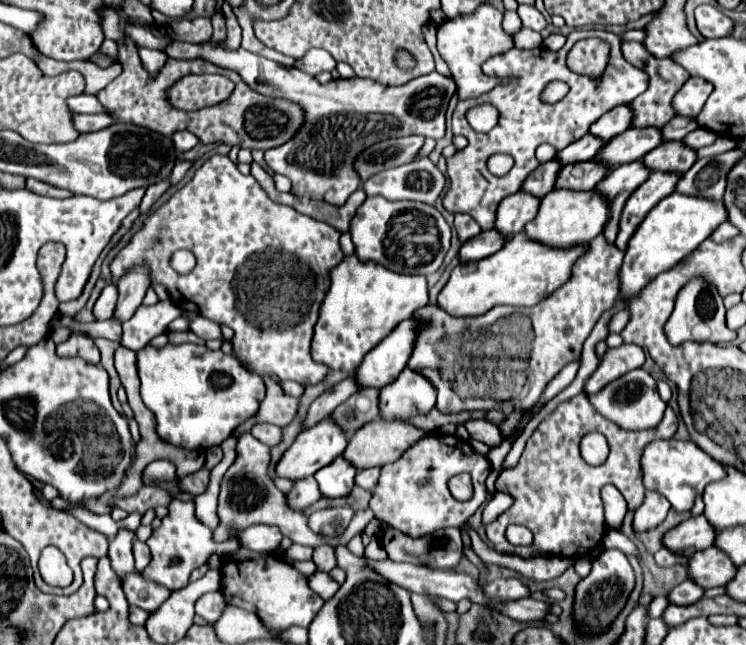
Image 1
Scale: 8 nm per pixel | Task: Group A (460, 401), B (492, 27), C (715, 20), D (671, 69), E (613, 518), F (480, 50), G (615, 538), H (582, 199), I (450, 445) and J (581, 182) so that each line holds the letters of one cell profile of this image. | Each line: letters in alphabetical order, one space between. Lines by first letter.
A
B F
C
D
E
G
H
I
J

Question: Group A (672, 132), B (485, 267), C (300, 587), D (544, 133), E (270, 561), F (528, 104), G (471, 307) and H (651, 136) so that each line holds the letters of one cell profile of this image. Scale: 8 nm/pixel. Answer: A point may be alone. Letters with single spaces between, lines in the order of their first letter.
A
B G
C E
D F
H

